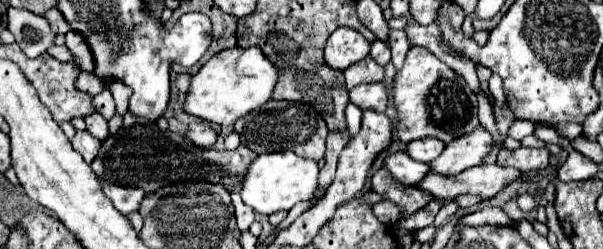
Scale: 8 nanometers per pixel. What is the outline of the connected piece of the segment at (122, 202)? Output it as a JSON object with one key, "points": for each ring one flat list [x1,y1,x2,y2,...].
{"points":[[103,183,103,193,113,201,115,209,123,215,139,211,139,205,145,197,145,193,141,189,121,187,121,185,111,185,111,183]]}

